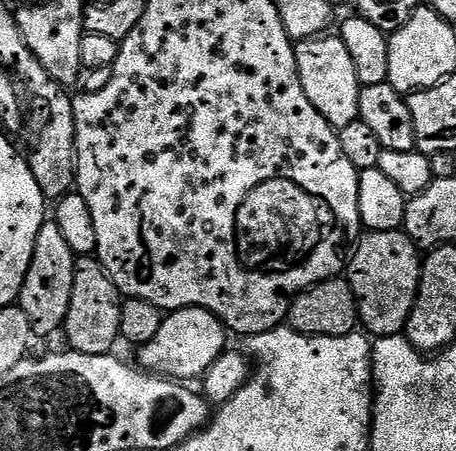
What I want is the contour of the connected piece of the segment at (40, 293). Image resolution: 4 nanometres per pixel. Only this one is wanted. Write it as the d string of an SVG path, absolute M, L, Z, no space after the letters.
M54 219L44 220L41 231L37 235L37 243L33 247L33 259L29 263L29 271L23 280L23 286L17 298L19 308L29 315L32 334L47 337L64 328L69 311L69 299L73 295L73 279L75 278L75 262L77 255L65 243L61 236L61 227L57 227Z

